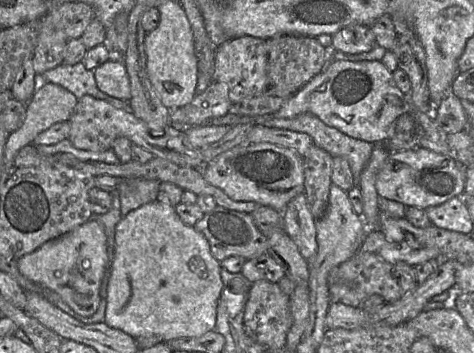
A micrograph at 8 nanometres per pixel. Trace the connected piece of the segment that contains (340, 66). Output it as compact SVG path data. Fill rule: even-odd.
M335 59L322 69L311 81L295 94L286 99L279 110L272 116L293 118L302 113L317 116L326 125L334 127L344 134L372 144L384 143L395 135L395 123L404 114L414 120L412 132L400 132L403 136L420 136L420 146L436 153L455 158L455 154L442 132L435 123L431 112L415 109L393 79L393 72L381 61L349 61Z

